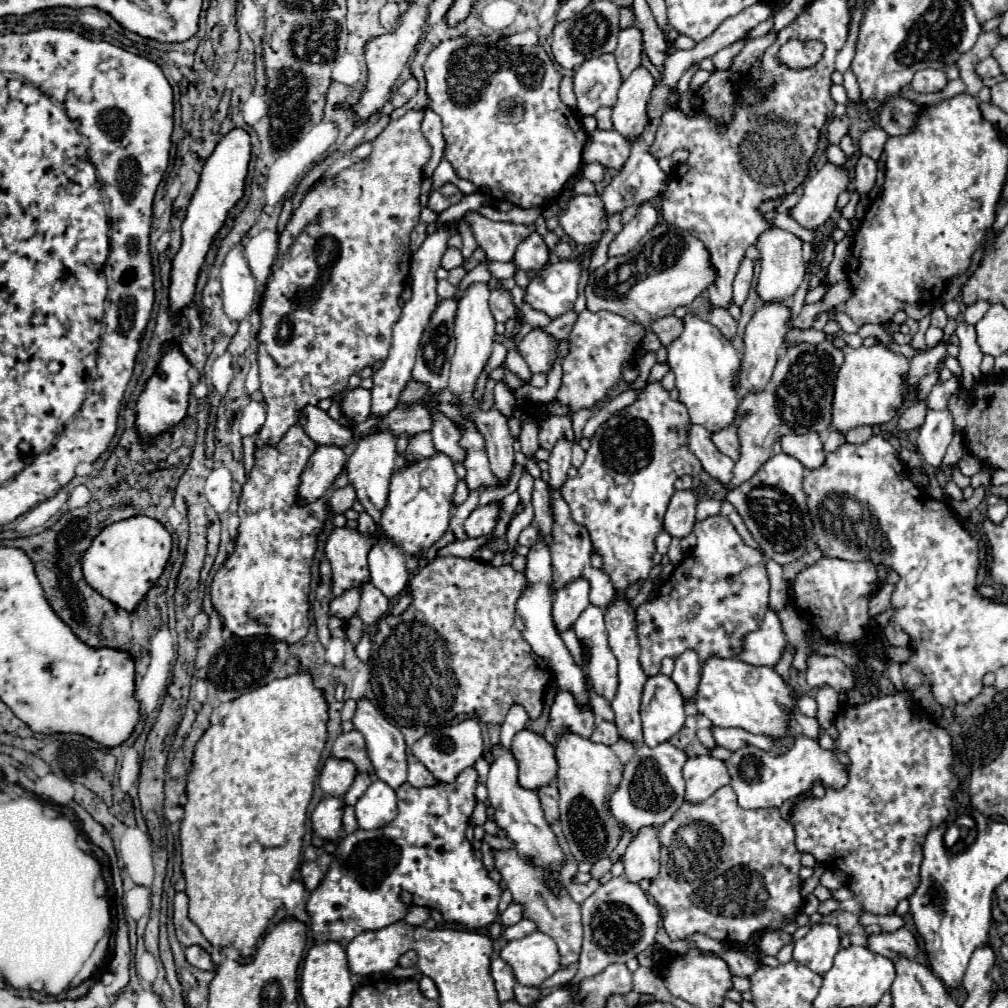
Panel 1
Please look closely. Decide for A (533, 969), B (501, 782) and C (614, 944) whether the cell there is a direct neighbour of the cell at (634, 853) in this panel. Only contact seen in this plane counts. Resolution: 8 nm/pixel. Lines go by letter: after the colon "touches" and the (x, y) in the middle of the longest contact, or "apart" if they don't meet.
A: apart
B: apart
C: touches (629, 881)

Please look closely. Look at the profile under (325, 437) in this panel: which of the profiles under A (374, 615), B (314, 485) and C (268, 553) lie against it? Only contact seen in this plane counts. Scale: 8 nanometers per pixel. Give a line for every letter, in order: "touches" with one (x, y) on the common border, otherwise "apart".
A: apart
B: touches (329, 445)
C: touches (307, 434)

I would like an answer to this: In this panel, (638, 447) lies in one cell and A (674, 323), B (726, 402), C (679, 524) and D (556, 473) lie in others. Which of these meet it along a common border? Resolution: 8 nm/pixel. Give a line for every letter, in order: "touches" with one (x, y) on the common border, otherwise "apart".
A: apart
B: touches (686, 410)
C: touches (666, 509)
D: touches (562, 482)

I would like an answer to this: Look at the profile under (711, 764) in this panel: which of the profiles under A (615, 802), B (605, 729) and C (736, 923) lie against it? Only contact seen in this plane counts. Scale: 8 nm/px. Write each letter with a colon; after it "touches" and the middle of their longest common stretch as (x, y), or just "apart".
A: touches (684, 780)
B: apart
C: touches (707, 798)

